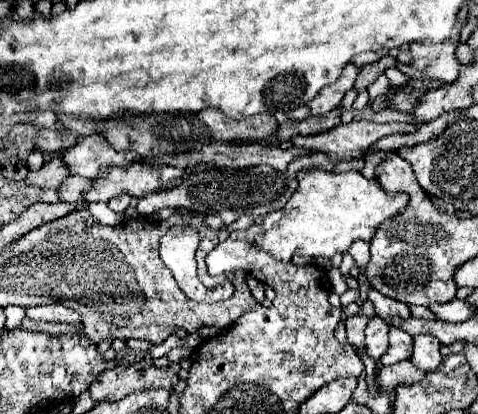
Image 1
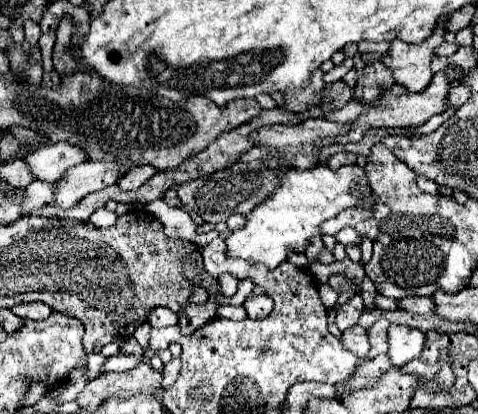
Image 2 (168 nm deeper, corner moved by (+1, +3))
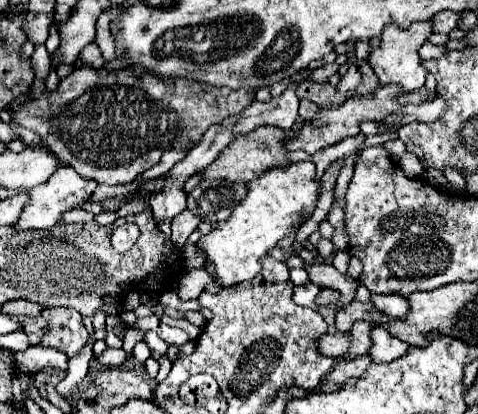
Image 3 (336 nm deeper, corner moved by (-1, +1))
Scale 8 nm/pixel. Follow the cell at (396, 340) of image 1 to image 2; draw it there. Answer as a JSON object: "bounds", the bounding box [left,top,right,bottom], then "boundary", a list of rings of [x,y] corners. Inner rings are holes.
{"bounds":[367,319,391,359],"boundary":[[[379,319],[367,329],[369,331],[369,341],[371,341],[371,351],[369,351],[371,359],[389,351],[389,345],[387,345],[387,329],[389,329],[389,325],[391,325],[389,321]]]}

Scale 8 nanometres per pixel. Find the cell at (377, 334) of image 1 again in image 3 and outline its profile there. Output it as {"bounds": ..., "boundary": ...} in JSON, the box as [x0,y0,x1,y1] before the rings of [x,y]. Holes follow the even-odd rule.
{"bounds":[317,333,349,357],"boundary":[[[325,333],[317,339],[317,351],[325,357],[341,357],[343,351],[349,347],[349,335],[347,333]]]}

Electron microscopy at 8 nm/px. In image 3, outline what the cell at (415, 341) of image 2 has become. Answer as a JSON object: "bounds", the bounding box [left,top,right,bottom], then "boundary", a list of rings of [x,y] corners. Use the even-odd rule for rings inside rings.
{"bounds":[369,325,409,363],"boundary":[[[375,325],[371,329],[371,347],[369,347],[369,357],[373,363],[389,363],[399,359],[401,355],[407,353],[409,343],[403,343],[401,339],[395,339],[387,329]]]}

